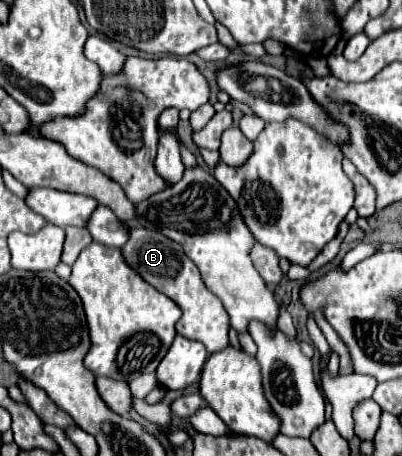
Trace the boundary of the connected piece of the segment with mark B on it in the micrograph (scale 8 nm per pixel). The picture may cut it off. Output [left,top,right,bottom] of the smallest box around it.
[122,228,230,354]

